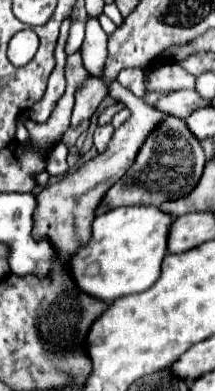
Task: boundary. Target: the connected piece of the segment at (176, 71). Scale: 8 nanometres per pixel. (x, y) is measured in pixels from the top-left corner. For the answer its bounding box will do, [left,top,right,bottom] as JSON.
[145,63,195,91]

